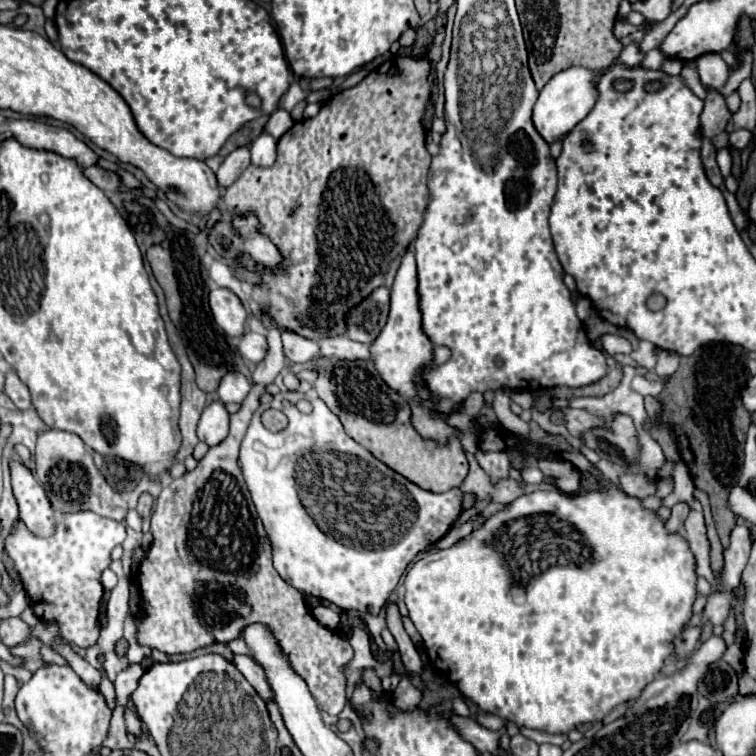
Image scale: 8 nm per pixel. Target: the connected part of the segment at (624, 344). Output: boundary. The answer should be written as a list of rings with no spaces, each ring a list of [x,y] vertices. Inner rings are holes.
[[[605,334],[600,340],[602,350],[611,356],[619,353],[629,354],[633,351],[630,342],[620,335]]]

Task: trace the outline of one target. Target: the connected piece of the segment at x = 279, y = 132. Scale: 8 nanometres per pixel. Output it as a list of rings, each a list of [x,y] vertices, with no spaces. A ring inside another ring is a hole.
[[[276,109],[270,115],[270,121],[266,125],[266,133],[270,133],[274,139],[280,139],[292,125],[294,125],[294,121],[290,119],[290,113],[282,111],[282,109]]]

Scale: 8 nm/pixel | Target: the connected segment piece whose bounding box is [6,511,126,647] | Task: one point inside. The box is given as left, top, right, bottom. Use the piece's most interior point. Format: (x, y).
(62, 573)

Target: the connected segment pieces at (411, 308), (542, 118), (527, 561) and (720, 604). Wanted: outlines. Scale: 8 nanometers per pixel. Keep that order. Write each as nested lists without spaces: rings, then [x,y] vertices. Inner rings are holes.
[[[408,251],[402,259],[402,265],[398,269],[396,281],[392,285],[390,293],[390,317],[378,339],[372,343],[372,359],[376,369],[382,373],[382,379],[400,395],[412,399],[416,395],[414,385],[414,373],[424,371],[424,365],[432,361],[432,343],[428,343],[428,337],[424,335],[420,327],[420,309],[416,307],[418,295],[416,295],[416,261],[414,253]]]
[[[568,67],[560,73],[556,73],[540,91],[540,97],[534,105],[534,115],[532,121],[538,129],[538,133],[548,141],[554,143],[562,135],[566,135],[576,123],[580,123],[594,107],[598,99],[598,81],[600,77],[608,71],[610,67],[604,69],[588,69],[588,67]]]
[[[616,485],[596,491],[578,491],[574,495],[550,489],[514,499],[502,511],[486,519],[480,529],[472,531],[450,549],[426,553],[406,573],[404,601],[410,611],[410,619],[422,635],[430,663],[440,671],[448,671],[448,679],[456,683],[462,695],[474,701],[482,711],[494,713],[518,727],[538,729],[544,733],[568,733],[578,725],[602,721],[620,703],[638,699],[642,689],[660,675],[664,661],[674,653],[674,637],[684,631],[692,617],[692,605],[698,597],[696,579],[696,559],[688,541],[680,533],[668,531],[666,521],[662,521],[656,511],[642,507],[642,499],[626,495]]]
[[[724,591],[724,593],[712,593],[708,597],[708,603],[704,607],[704,615],[714,623],[722,625],[732,609],[732,601],[736,597],[736,591]]]

